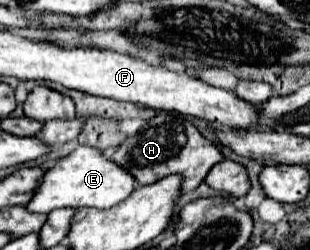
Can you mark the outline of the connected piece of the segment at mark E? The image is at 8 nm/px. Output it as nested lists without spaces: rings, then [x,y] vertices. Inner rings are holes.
[[[82,145],[44,173],[42,183],[38,185],[34,197],[26,203],[26,209],[30,213],[44,213],[44,215],[58,207],[110,209],[118,201],[126,199],[126,195],[130,195],[132,191],[134,191],[134,177],[130,177],[130,173],[126,173],[112,161],[104,159],[98,149]]]

